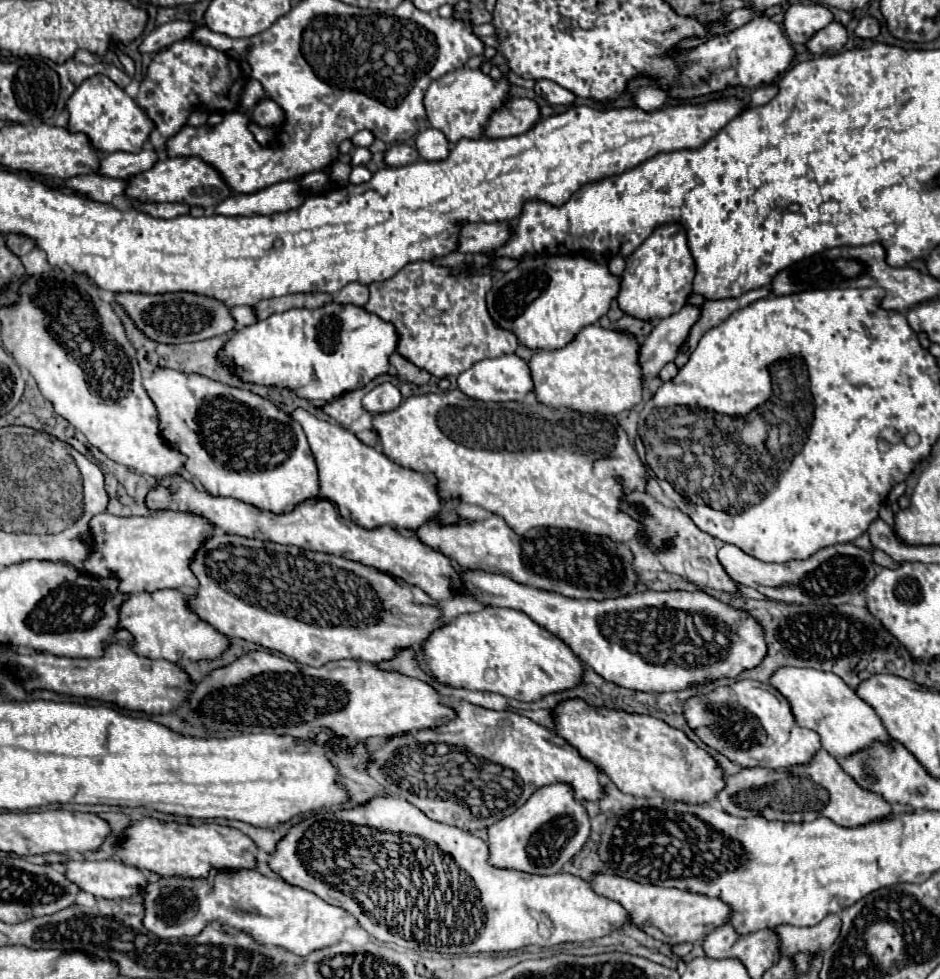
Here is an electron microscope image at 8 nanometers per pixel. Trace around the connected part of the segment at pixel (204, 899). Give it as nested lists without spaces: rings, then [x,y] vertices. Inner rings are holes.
[[[216,870],[212,888],[210,880],[166,876],[146,884],[142,892],[146,930],[158,938],[196,936],[212,920],[220,920],[262,946],[278,946],[306,956],[342,940],[348,926],[358,926],[356,920],[338,906],[332,906],[316,894],[296,888],[282,878],[268,878],[256,870]]]

